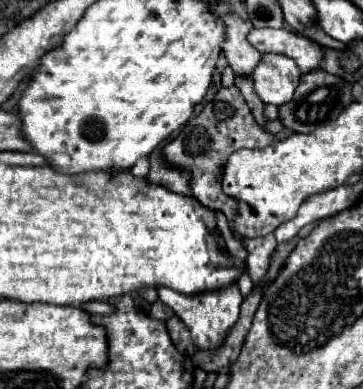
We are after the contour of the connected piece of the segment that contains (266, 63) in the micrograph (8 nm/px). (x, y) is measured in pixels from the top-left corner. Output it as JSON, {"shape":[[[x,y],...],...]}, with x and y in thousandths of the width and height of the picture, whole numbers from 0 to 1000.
{"shape":[[[722,141],[694,183],[700,234],[727,270],[782,270],[810,244],[826,208],[821,167],[788,141]]]}

